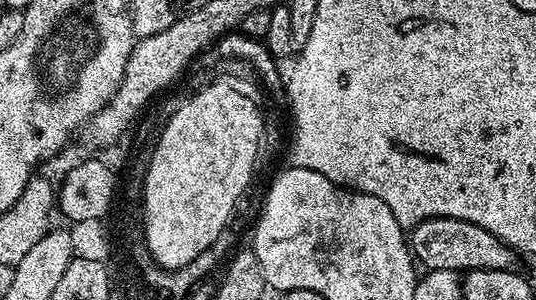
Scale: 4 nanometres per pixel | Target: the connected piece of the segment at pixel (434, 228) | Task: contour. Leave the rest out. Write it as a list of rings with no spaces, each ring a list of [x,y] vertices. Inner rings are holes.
[[[428,217],[415,225],[408,233],[408,244],[415,262],[427,270],[439,269],[446,275],[465,275],[472,271],[496,271],[514,269],[515,250],[505,245],[492,231],[476,227],[476,223],[451,217]]]

